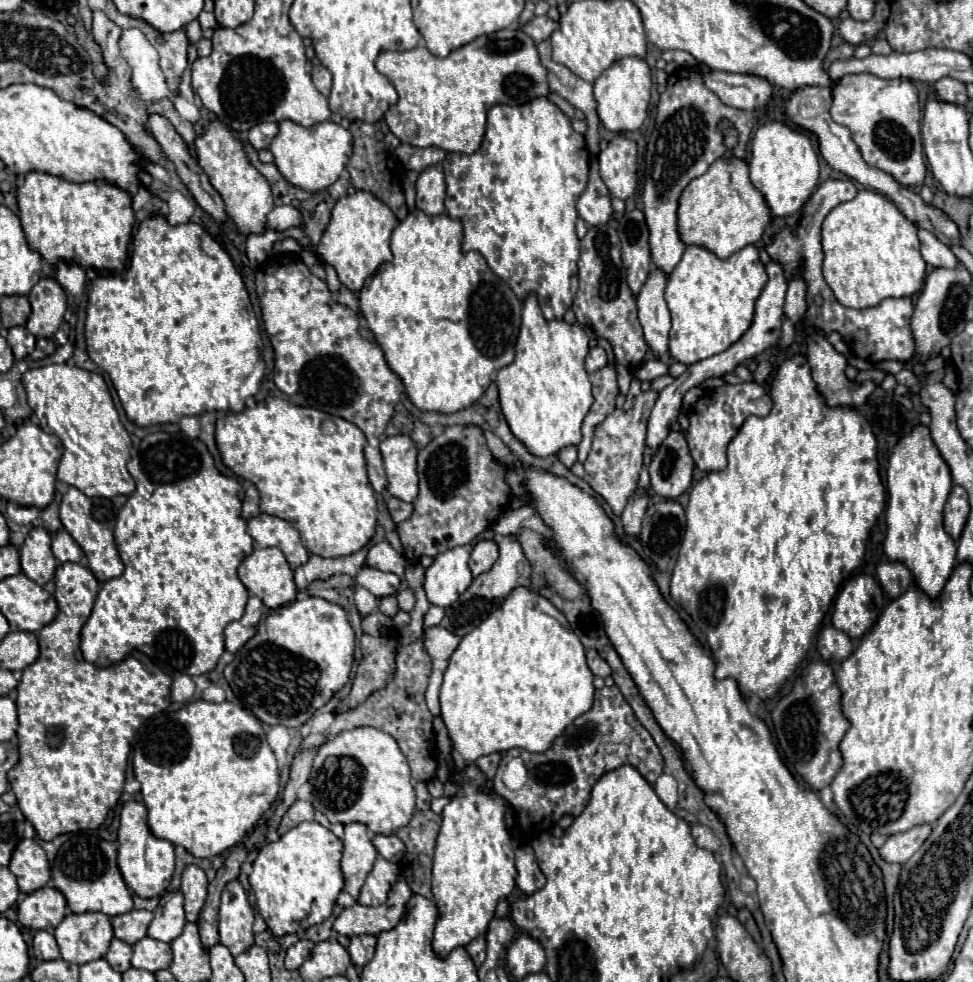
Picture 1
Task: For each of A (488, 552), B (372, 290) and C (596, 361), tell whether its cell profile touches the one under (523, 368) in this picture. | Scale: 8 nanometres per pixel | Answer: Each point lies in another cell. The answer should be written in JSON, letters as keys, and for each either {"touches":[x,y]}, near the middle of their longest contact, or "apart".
{"A":"apart","B":{"touches":[514,345]},"C":{"touches":[584,362]}}

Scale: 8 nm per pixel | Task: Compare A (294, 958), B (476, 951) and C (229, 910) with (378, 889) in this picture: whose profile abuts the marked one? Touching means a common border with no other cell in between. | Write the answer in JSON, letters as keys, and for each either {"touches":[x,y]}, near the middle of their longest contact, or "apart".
{"A":"apart","B":"apart","C":"apart"}

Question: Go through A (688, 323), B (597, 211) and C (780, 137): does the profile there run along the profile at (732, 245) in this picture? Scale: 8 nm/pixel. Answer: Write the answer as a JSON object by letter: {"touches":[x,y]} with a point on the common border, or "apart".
{"A":{"touches":[716,254]},"B":"apart","C":{"touches":[758,188]}}

